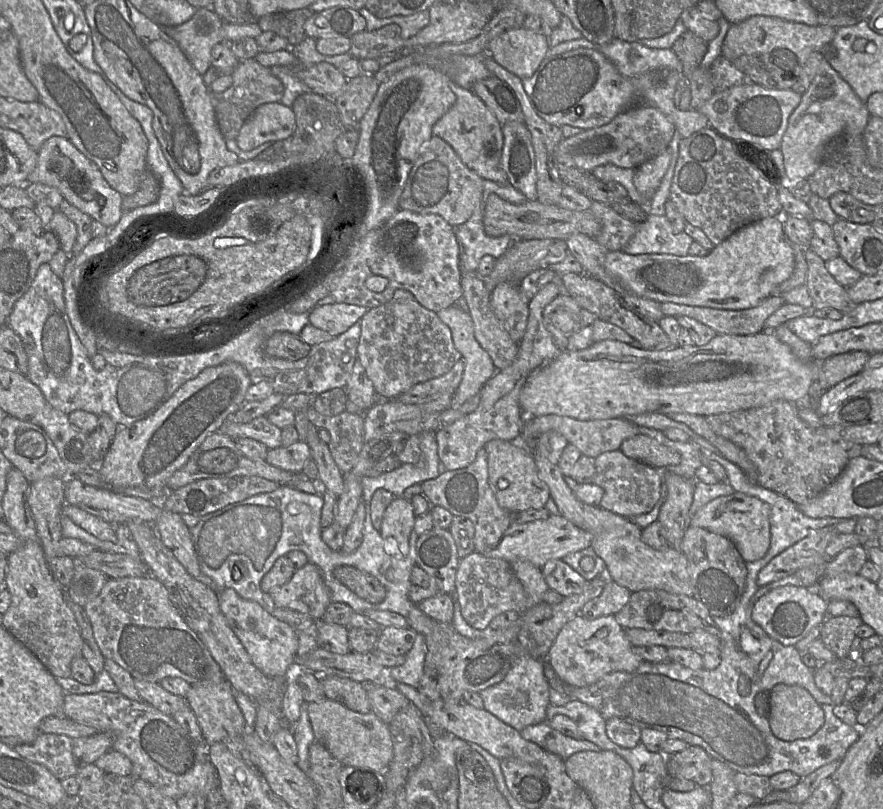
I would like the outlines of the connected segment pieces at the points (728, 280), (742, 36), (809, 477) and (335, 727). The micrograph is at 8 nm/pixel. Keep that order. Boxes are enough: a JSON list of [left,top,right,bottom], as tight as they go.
[[604,217,795,310],[722,15,836,89],[705,400,849,505],[306,698,393,773]]

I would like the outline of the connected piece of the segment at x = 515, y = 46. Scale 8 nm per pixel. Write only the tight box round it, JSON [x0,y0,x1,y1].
[487,27,547,79]

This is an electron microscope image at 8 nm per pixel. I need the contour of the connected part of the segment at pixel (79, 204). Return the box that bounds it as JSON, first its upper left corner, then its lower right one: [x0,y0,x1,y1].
[26,137,123,228]

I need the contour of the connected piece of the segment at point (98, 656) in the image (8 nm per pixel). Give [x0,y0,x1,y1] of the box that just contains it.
[67,598,106,674]

